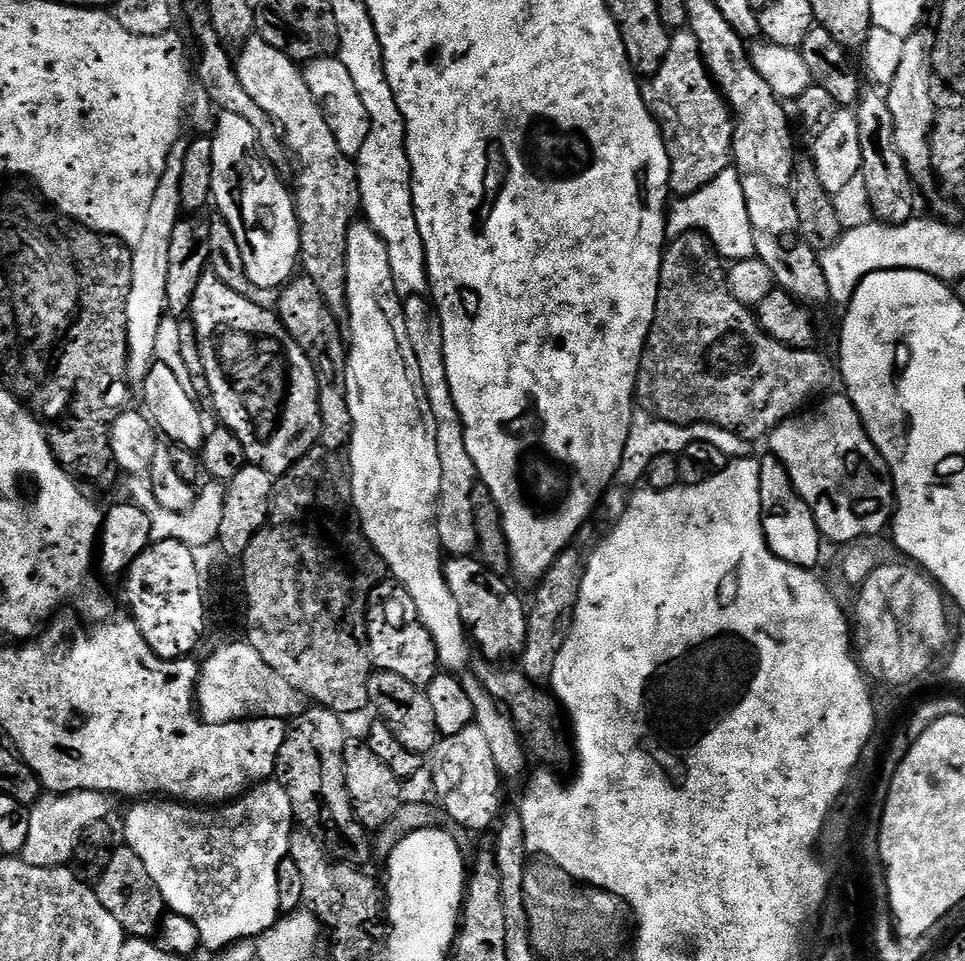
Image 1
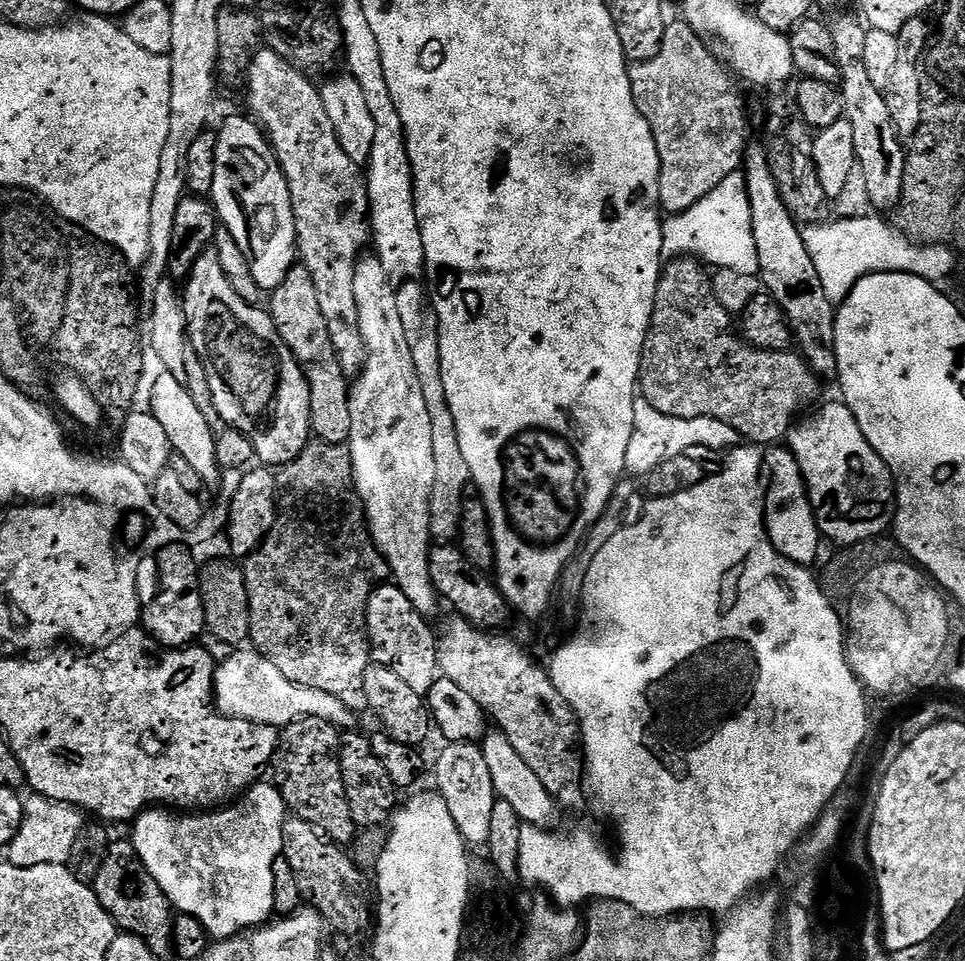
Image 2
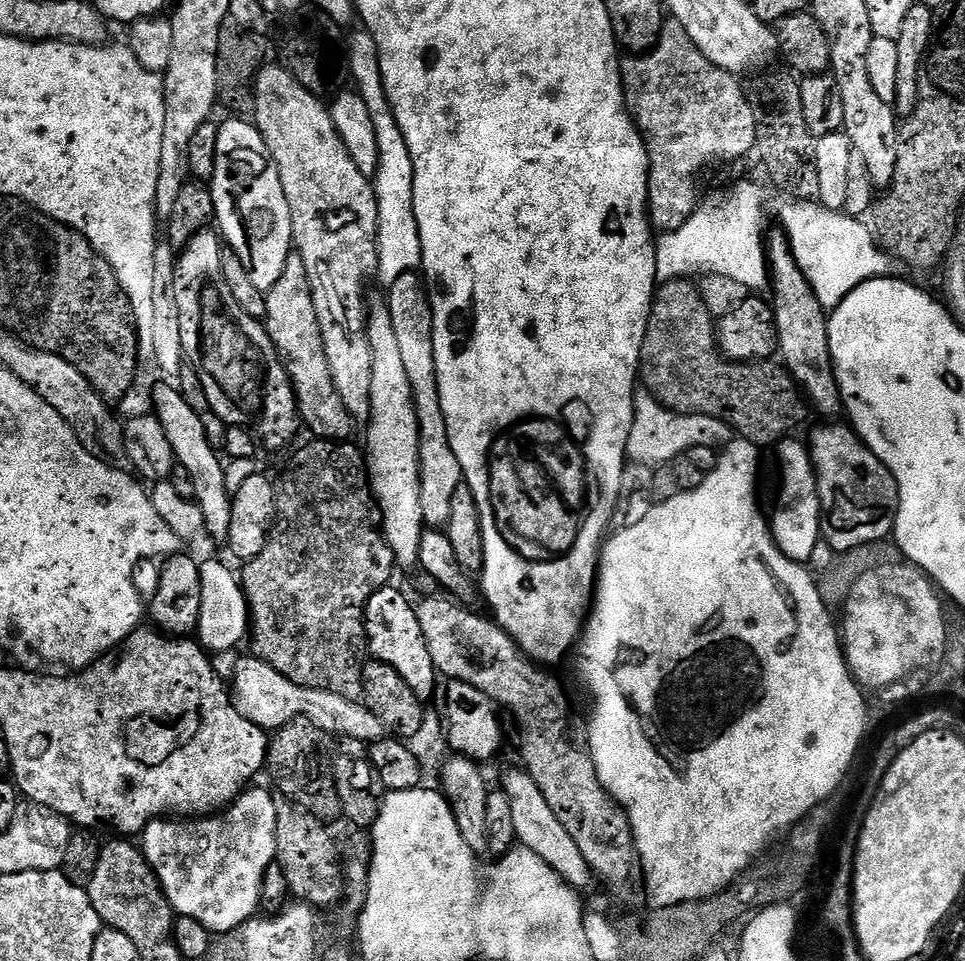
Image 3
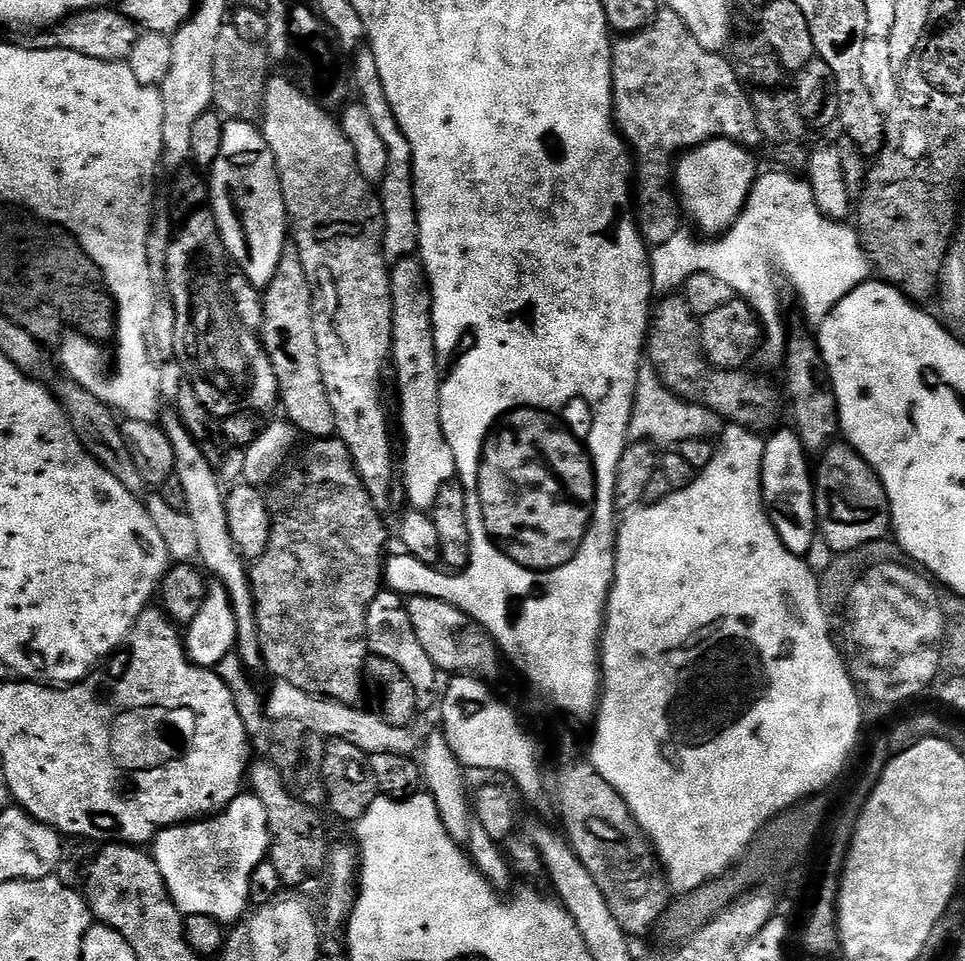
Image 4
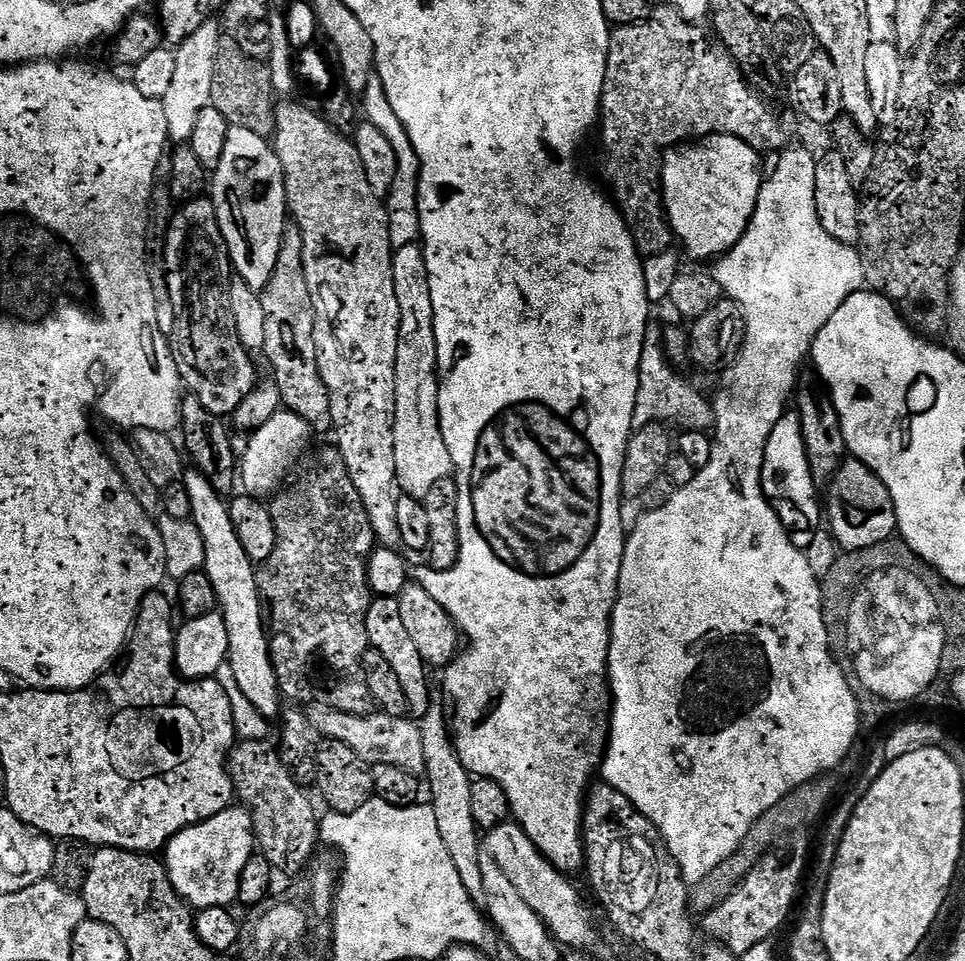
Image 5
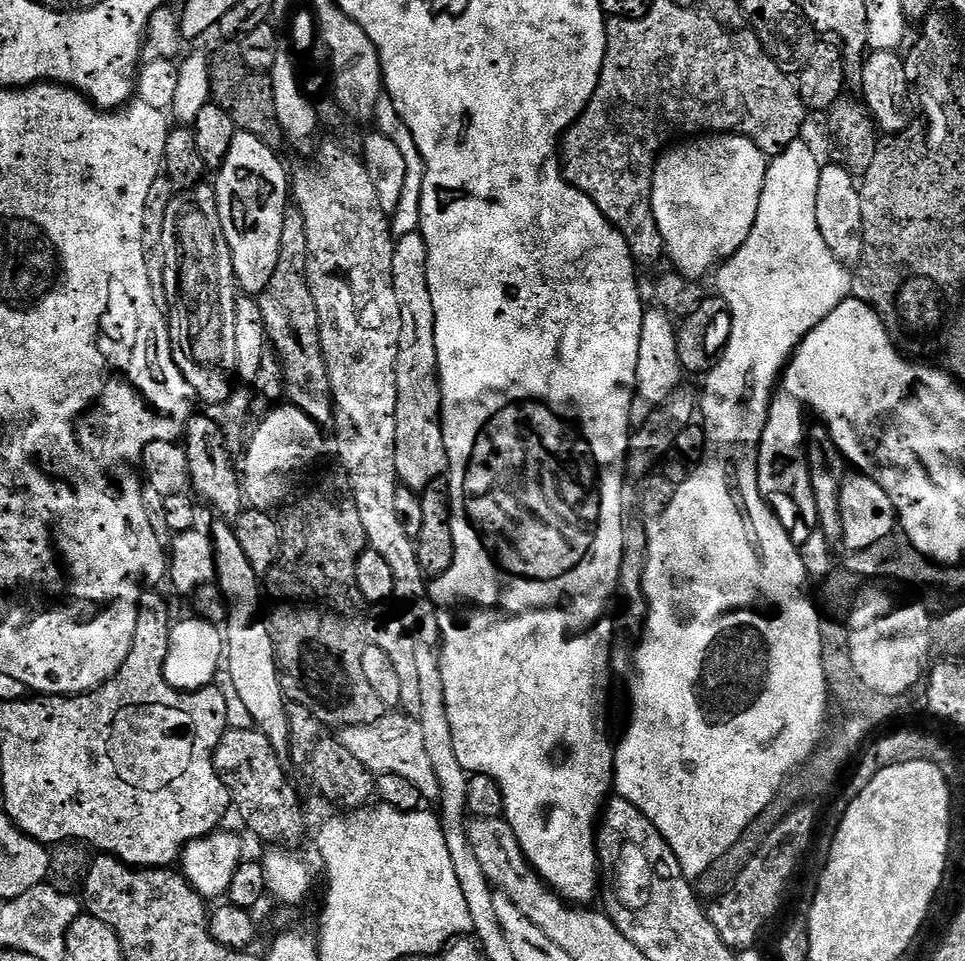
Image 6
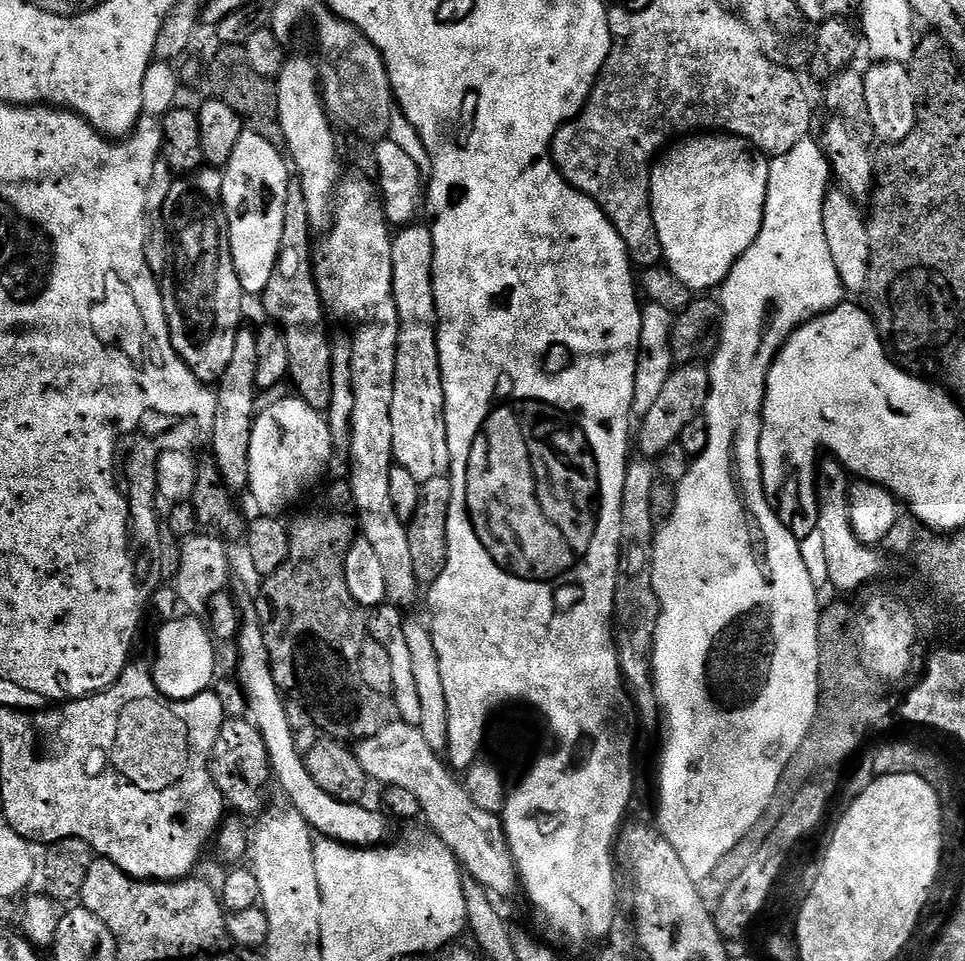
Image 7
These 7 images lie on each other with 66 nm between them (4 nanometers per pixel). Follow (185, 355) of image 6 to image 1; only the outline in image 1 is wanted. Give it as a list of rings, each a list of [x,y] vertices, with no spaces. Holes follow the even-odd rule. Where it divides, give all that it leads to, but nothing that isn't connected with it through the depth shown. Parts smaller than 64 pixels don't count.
[[[211,270],[204,273],[204,277],[198,282],[198,288],[194,290],[190,323],[196,328],[202,366],[205,367],[205,378],[210,386],[210,394],[213,396],[215,415],[220,415],[219,423],[223,427],[229,428],[234,434],[234,438],[238,438],[238,442],[242,442],[244,459],[247,463],[266,470],[266,474],[270,474],[273,478],[285,476],[309,450],[320,444],[320,434],[322,432],[322,416],[320,414],[321,382],[320,377],[316,375],[316,367],[312,364],[312,359],[304,353],[302,346],[298,346],[298,342],[294,342],[294,338],[284,328],[284,323],[280,321],[279,315],[273,309],[271,312],[270,309],[263,308],[260,304],[255,304],[252,298],[230,290],[230,286],[223,284]]]

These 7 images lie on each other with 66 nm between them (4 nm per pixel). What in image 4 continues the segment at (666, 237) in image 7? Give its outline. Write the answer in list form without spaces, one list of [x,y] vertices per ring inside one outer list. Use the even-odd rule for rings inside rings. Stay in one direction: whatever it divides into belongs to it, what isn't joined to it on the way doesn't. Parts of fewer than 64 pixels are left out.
[[[707,140],[697,148],[688,149],[675,161],[674,187],[683,215],[687,219],[689,216],[705,232],[705,237],[716,238],[727,232],[752,193],[758,169],[747,151],[751,152],[734,140]]]

